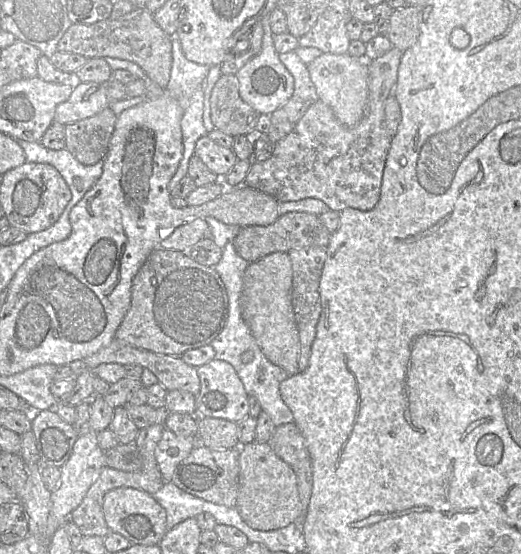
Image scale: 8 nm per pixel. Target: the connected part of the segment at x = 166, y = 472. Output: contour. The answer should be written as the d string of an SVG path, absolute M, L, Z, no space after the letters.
M164 429L155 458L165 482L172 482L176 468L197 444L197 437L183 437Z

